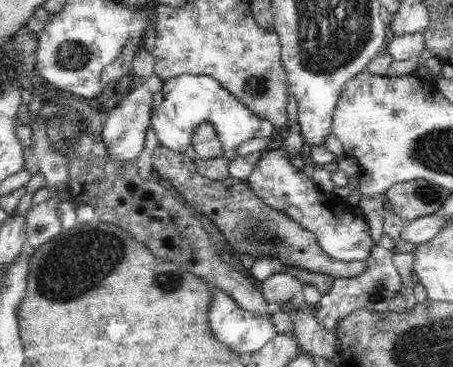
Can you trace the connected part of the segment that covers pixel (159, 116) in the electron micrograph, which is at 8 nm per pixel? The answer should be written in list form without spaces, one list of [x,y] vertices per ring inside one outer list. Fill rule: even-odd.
[[[179,75],[165,81],[163,102],[151,111],[151,125],[160,144],[172,151],[189,151],[191,139],[202,123],[214,126],[223,151],[235,151],[248,139],[271,137],[274,125],[240,103],[218,80],[209,75]]]

